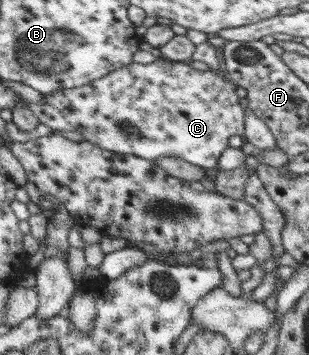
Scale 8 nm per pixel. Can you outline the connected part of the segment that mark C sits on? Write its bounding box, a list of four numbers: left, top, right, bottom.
[25,58,247,169]

